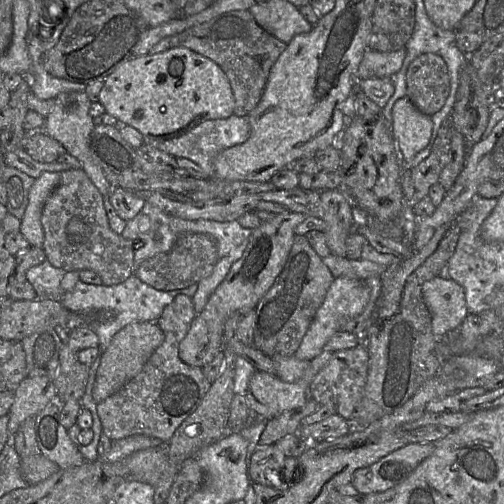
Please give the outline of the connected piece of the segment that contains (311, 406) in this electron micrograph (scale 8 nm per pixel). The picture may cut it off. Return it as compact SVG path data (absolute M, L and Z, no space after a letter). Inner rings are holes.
M313 399L297 409L285 411L280 415L266 421L259 446L275 445L279 440L287 435L295 435L302 426L302 420L314 413L320 405Z

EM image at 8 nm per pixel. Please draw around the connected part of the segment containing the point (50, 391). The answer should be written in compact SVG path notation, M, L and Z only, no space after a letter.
M26 377L22 380L14 389L14 402L8 413L8 431L11 436L18 431L24 420L38 415L56 399L56 386L48 377Z

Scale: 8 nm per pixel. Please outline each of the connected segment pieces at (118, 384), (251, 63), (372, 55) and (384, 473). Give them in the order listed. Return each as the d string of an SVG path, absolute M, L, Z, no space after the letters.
M133 322L116 333L101 358L92 389L94 401L97 404L104 401L133 379L164 339L162 330L152 322Z
M249 10L230 11L197 24L175 35L167 36L149 49L153 55L171 48L188 48L214 61L227 76L233 96L234 115L242 117L258 105L270 70L287 44L257 24Z
M368 48L355 72L355 79L391 78L402 67L406 48L391 52L380 52Z
M408 443L371 466L355 471L351 483L362 496L385 492L403 482L434 449L435 443Z

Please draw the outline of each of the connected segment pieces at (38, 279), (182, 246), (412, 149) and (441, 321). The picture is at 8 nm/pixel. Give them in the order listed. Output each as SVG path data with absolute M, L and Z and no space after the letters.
M45 260L31 267L26 272L26 278L34 287L38 299L61 301L65 293L61 288L61 280L65 273L65 270L56 268Z
M201 233L181 234L168 253L160 253L144 260L134 270L134 275L143 283L158 291L173 291L198 284L209 277L219 257L215 241Z
M407 96L395 102L392 109L392 135L402 161L411 161L427 147L432 129L431 116L420 112Z
M435 277L422 285L422 296L432 319L432 333L436 338L459 329L467 317L465 292L457 282Z

